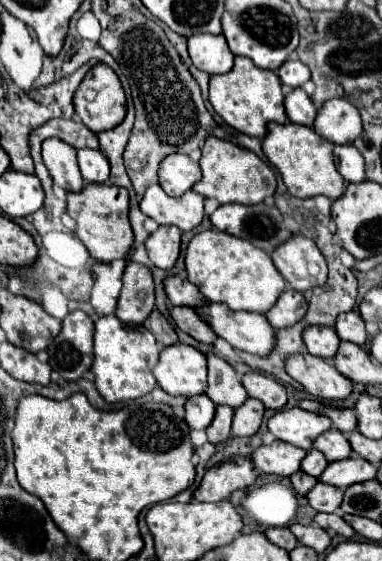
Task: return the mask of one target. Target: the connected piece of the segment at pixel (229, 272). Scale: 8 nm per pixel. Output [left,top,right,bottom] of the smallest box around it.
[186,230,286,314]

